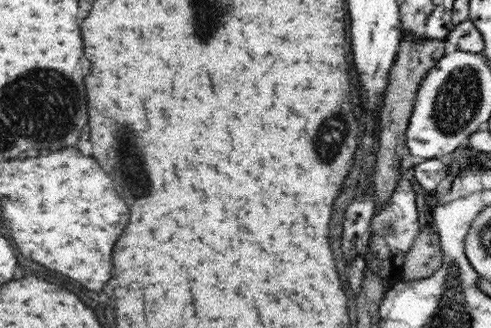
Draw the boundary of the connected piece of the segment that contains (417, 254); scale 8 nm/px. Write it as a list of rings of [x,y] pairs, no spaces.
[[[429,224],[416,235],[410,251],[406,254],[401,280],[410,282],[428,278],[436,272],[442,261],[439,234],[436,227]]]

